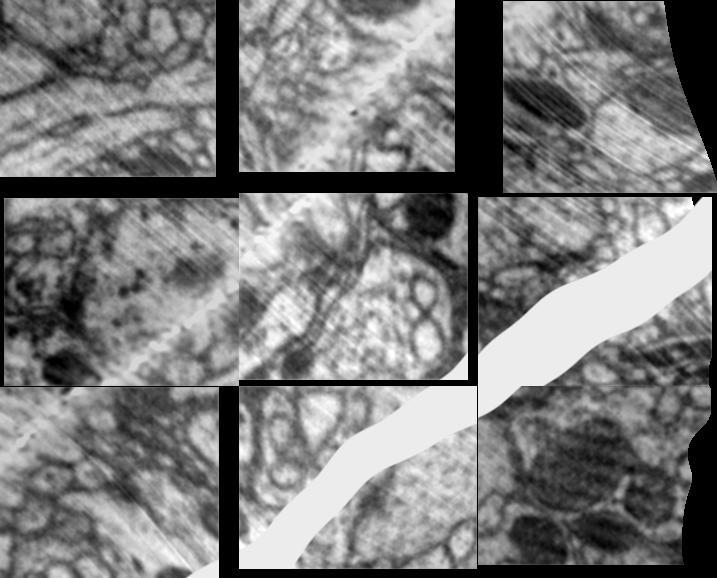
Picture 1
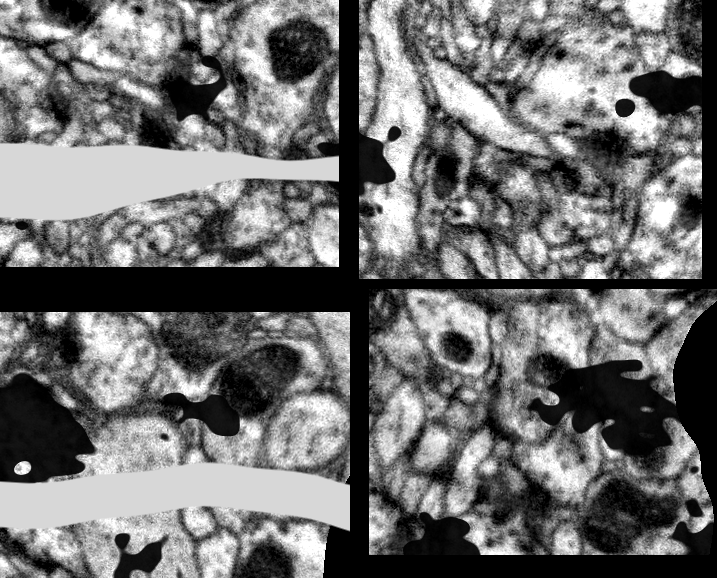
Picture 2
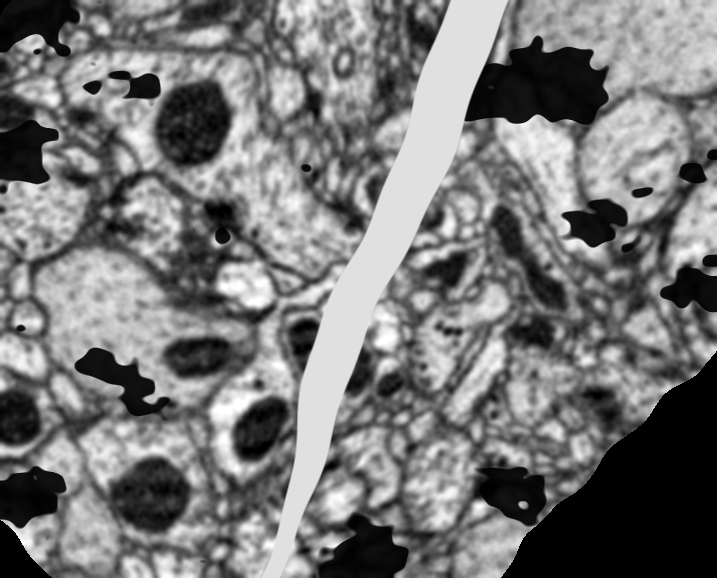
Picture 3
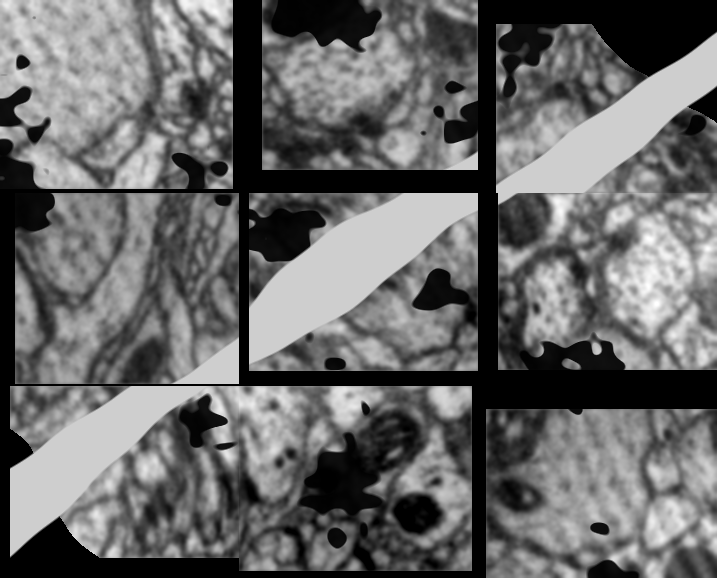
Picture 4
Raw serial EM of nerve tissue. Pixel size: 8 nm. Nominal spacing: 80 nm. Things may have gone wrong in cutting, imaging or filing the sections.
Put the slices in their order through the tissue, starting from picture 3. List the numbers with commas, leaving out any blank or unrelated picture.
3, 4, 2, 1

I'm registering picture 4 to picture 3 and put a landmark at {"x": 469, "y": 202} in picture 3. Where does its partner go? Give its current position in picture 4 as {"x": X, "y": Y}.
{"x": 210, "y": 210}

